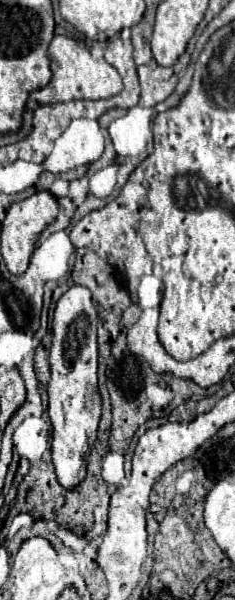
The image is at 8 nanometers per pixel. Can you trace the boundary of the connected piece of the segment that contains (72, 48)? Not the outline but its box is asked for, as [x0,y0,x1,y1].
[30,35,122,105]

